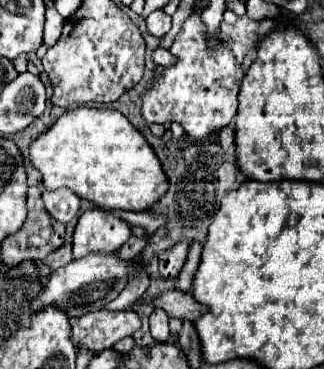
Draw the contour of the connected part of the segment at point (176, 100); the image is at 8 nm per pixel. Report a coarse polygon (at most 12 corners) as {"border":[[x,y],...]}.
{"border":[[190,16],[142,96],[148,124],[194,142],[228,126],[244,72]]}

